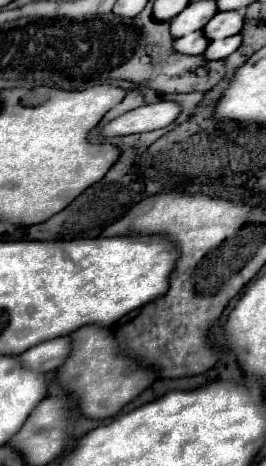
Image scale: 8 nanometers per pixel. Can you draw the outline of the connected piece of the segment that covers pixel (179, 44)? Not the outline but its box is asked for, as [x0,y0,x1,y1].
[174,30,208,54]

